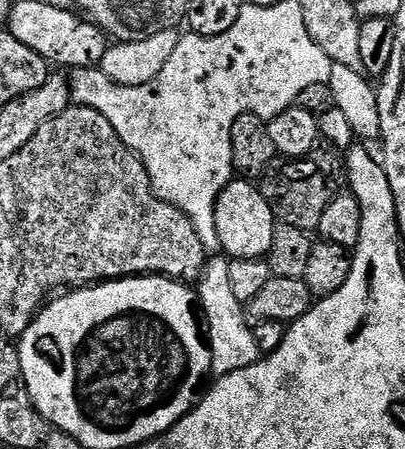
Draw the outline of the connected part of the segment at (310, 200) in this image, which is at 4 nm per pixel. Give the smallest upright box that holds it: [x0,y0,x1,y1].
[259,147,347,231]

